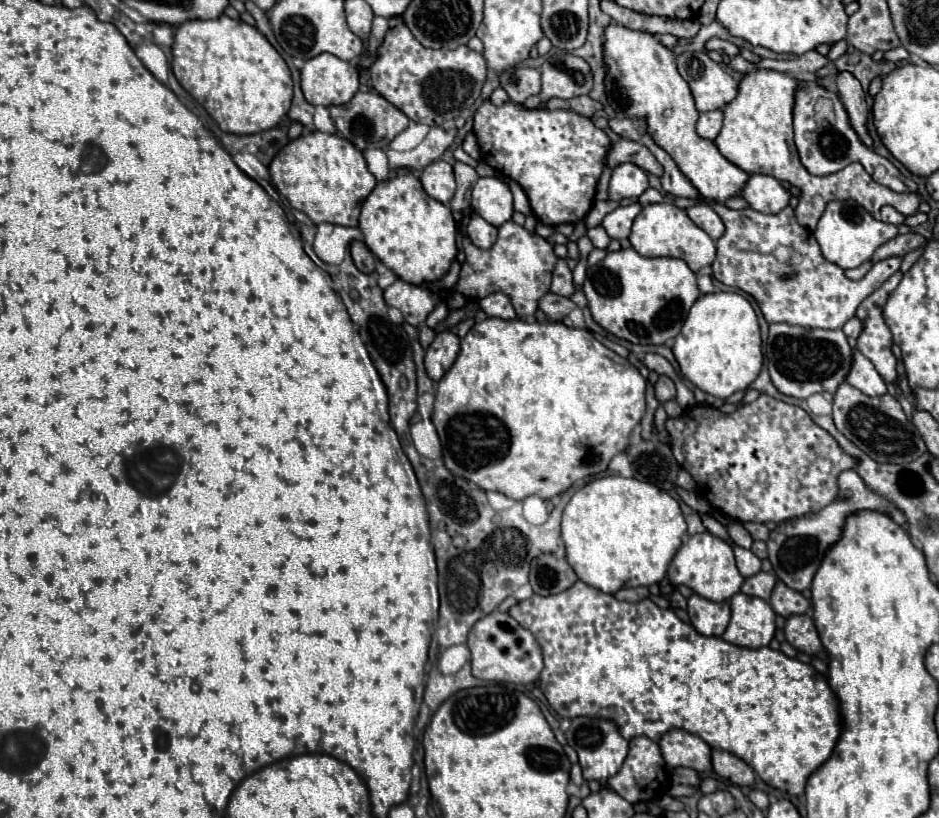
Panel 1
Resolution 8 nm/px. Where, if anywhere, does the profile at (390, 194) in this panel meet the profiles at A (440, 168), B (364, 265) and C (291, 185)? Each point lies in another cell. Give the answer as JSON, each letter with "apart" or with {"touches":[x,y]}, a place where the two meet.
{"A":{"touches":[428,194]},"B":{"touches":[370,250]},"C":{"touches":[363,202]}}

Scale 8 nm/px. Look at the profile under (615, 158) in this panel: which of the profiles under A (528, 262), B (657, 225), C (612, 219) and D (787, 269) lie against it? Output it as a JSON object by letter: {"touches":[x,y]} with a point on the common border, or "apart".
{"A":"apart","B":"apart","C":"apart","D":{"touches":[654,156]}}

